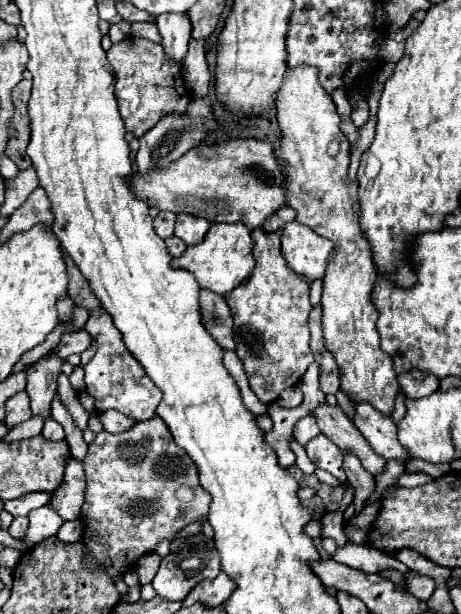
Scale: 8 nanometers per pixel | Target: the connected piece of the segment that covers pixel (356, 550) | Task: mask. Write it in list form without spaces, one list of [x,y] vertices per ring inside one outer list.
[[[347,541],[345,547],[339,547],[333,553],[333,559],[339,563],[347,563],[349,567],[367,571],[367,573],[379,573],[383,569],[395,569],[405,575],[410,571],[405,564],[397,561],[395,557],[381,553],[381,551],[367,547],[367,545],[357,545],[353,541]]]

